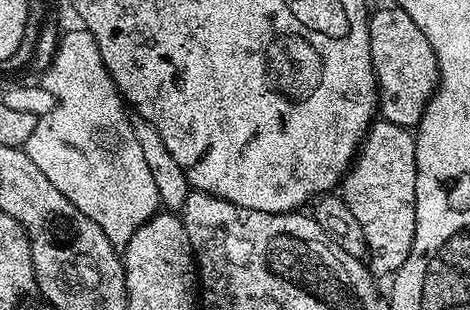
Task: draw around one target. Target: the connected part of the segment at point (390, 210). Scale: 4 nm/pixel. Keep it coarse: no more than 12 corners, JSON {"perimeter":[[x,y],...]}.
{"perimeter":[[367,128],[342,196],[391,277],[416,228],[416,137]]}

